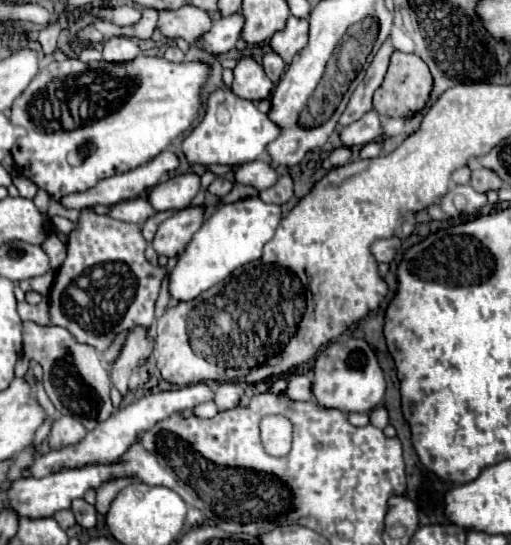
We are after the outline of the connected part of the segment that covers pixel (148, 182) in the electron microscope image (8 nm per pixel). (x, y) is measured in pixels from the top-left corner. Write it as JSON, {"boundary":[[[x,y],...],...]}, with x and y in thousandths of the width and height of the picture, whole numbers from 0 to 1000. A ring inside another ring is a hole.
{"boundary":[[[323,275],[323,279],[315,279],[307,290],[299,290],[295,297],[288,297],[288,301],[264,308],[264,312],[252,312],[252,316],[245,316],[245,319],[229,319],[229,323],[205,327],[205,330],[198,330],[190,341],[166,349],[166,352],[151,352],[151,356],[135,356],[135,360],[119,363],[119,374],[123,374],[127,382],[151,382],[151,385],[159,385],[159,382],[178,382],[178,378],[186,378],[186,374],[217,378],[217,374],[233,374],[233,371],[245,371],[245,367],[260,367],[260,363],[272,363],[272,360],[288,360],[288,352],[292,352],[299,341],[307,341],[307,334],[315,330],[315,323],[346,312],[350,301],[354,301],[350,286],[346,286],[342,279],[335,279],[335,275]]]}

